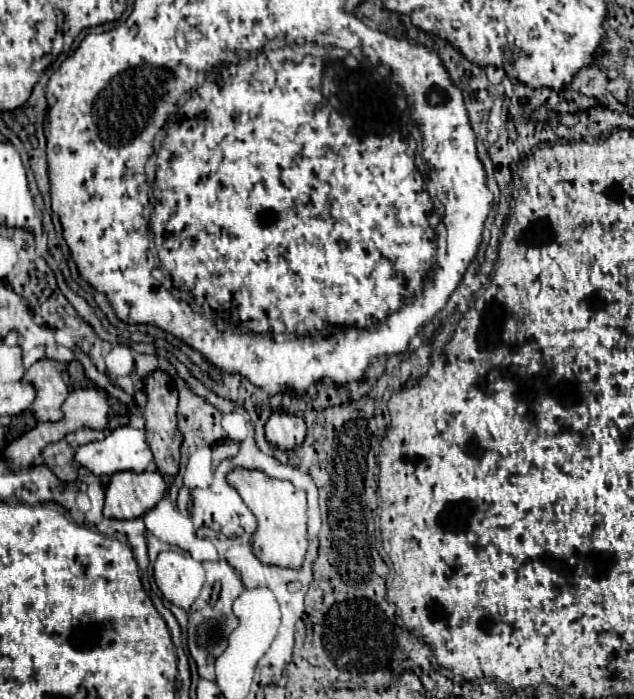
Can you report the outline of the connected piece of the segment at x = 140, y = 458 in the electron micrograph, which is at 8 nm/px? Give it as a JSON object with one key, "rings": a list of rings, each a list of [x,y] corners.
{"rings":[[[120,426],[114,432],[110,432],[106,438],[88,442],[88,444],[80,446],[80,450],[76,450],[76,464],[88,468],[96,476],[102,476],[102,474],[112,476],[112,474],[124,472],[124,470],[144,472],[152,462],[154,462],[154,458],[152,458],[152,450],[150,450],[150,446],[146,442],[144,430],[132,428],[132,426]]]}

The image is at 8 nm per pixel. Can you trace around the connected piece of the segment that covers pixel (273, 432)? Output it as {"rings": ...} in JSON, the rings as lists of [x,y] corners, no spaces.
{"rings":[[[276,408],[266,422],[266,438],[268,442],[280,448],[296,448],[302,444],[306,436],[306,422],[302,416],[288,414],[284,408]]]}

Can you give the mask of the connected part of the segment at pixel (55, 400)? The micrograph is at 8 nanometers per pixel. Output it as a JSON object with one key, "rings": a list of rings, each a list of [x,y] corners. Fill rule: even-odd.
{"rings":[[[42,358],[34,362],[24,380],[36,386],[36,400],[32,404],[36,420],[56,422],[64,418],[60,408],[68,396],[68,384],[64,380],[64,372],[60,372],[56,366],[56,360]]]}

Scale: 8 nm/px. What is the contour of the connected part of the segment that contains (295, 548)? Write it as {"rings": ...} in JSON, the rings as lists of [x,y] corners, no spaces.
{"rings":[[[240,466],[232,468],[226,480],[258,518],[258,528],[252,536],[252,550],[256,558],[260,558],[260,562],[264,562],[266,566],[300,568],[304,562],[304,554],[308,550],[308,516],[304,490],[298,490],[288,480],[268,478],[262,470],[244,470]]]}

